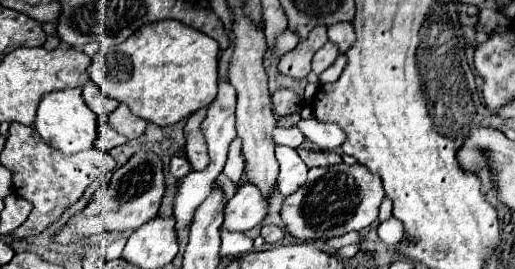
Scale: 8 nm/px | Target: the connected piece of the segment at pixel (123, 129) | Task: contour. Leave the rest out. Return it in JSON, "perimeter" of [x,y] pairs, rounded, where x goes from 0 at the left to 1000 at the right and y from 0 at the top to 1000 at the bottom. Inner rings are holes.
{"perimeter":[[[233,390],[221,420],[214,420],[210,457],[214,457],[233,502],[241,502],[245,517],[268,517],[268,509],[280,494],[280,480],[283,480],[283,450],[272,442],[272,435],[264,435],[264,428],[249,405],[249,390]]]}

